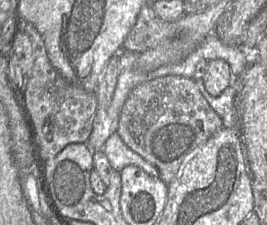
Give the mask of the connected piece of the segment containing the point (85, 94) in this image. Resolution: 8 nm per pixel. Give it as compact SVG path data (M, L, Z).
M24 19L18 20L21 31L30 37L33 48L34 65L24 89L25 104L34 128L39 159L46 163L68 144L88 141L93 129L98 101L96 92L88 91L68 81L59 73L51 64L45 43L36 27Z

